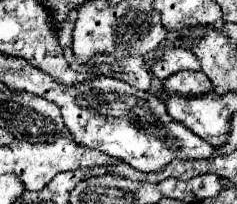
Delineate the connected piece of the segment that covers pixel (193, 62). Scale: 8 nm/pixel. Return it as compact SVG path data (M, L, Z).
M170 48L166 54L152 66L152 72L164 80L180 70L200 70L198 58L192 54L192 50L186 48Z

